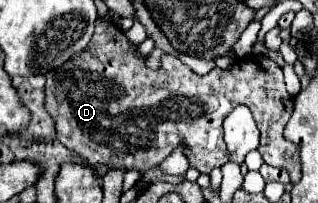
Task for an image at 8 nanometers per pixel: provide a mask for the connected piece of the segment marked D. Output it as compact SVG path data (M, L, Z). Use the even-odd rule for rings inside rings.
M97 19L91 43L63 63L59 71L47 73L47 111L51 111L51 117L57 123L59 141L73 153L81 155L89 167L103 165L107 169L139 171L143 175L147 169L159 165L177 147L183 147L183 153L193 169L199 173L211 173L211 169L228 162L228 156L223 156L226 150L223 140L225 117L235 105L247 105L261 131L261 145L257 149L263 161L271 167L287 169L293 185L299 181L299 155L295 155L295 147L283 139L283 127L293 111L293 97L287 93L283 71L273 59L267 55L247 55L237 59L229 69L213 67L203 77L191 73L173 55L161 55L157 71L149 69L145 59L147 57L137 57L137 47L125 37L125 33L113 37L113 25L105 19Z

